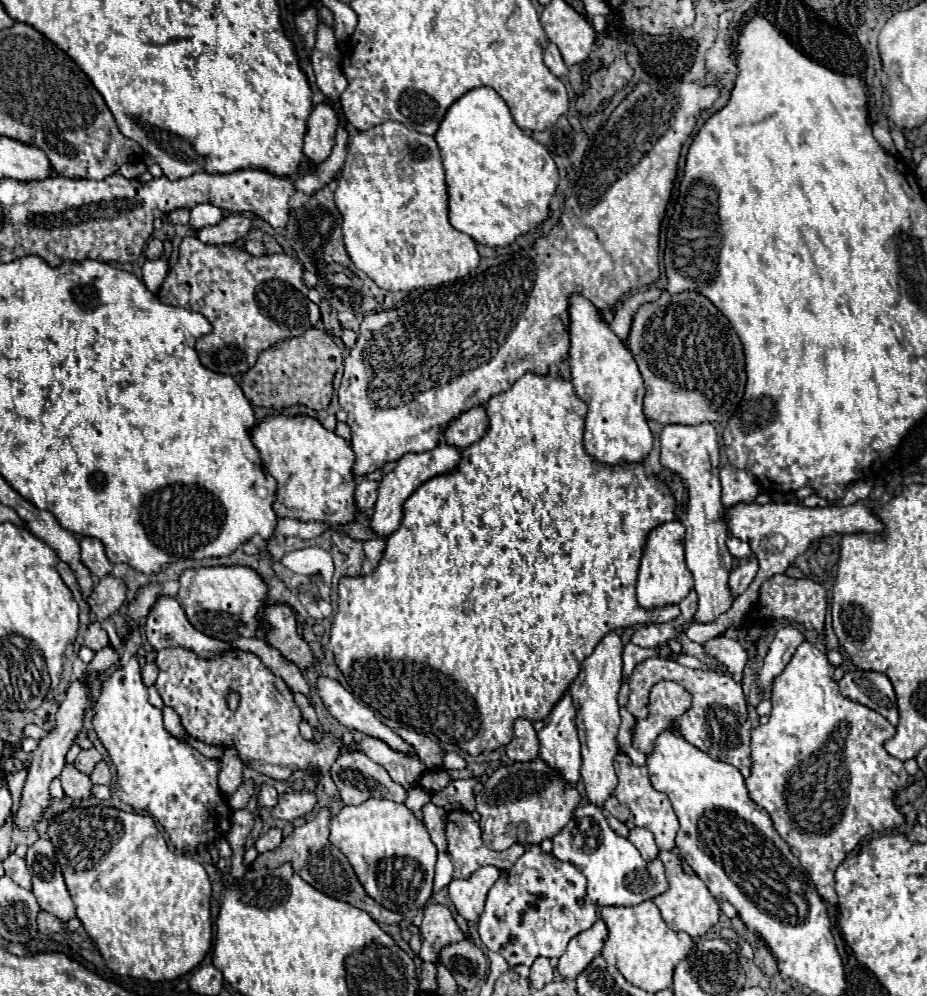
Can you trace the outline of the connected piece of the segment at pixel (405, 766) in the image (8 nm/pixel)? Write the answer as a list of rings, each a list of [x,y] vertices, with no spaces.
[[[364,737],[360,743],[356,743],[356,751],[366,753],[372,761],[380,763],[388,775],[406,789],[412,789],[416,785],[416,779],[426,769],[414,753],[400,753],[374,737]]]

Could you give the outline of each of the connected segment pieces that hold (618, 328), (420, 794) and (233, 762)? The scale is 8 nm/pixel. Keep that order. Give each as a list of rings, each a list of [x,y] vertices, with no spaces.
[[[650,287],[648,291],[640,291],[640,293],[636,293],[636,295],[632,295],[630,299],[626,299],[624,305],[616,311],[614,321],[610,323],[610,329],[618,335],[618,339],[620,339],[622,343],[628,341],[628,333],[630,333],[630,325],[632,325],[632,319],[634,319],[636,309],[638,309],[640,305],[644,305],[644,303],[656,301],[656,299],[660,297],[660,293],[662,293],[662,291],[660,291],[658,287]]]
[[[414,787],[414,789],[416,789],[416,793],[410,793],[404,805],[408,805],[408,809],[412,809],[412,813],[416,813],[416,817],[422,819],[422,807],[426,803],[430,803],[430,795],[424,793],[420,787]]]
[[[228,747],[222,757],[222,771],[220,771],[220,789],[226,797],[232,797],[232,793],[242,783],[242,761],[234,747]]]

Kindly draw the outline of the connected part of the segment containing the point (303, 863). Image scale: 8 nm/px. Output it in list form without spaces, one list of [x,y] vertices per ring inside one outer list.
[[[322,807],[320,813],[310,823],[304,823],[302,827],[296,827],[292,831],[292,835],[288,839],[284,839],[274,851],[260,853],[256,857],[256,861],[252,863],[252,867],[254,869],[258,869],[258,867],[270,867],[270,869],[274,869],[274,867],[280,867],[280,865],[284,865],[288,861],[292,865],[292,869],[306,883],[310,883],[314,889],[322,891],[324,895],[340,899],[340,901],[346,901],[346,903],[350,903],[350,905],[366,911],[378,923],[400,923],[402,921],[400,913],[392,913],[392,911],[384,909],[382,905],[378,905],[374,899],[370,899],[366,895],[366,891],[360,885],[358,877],[354,875],[348,859],[328,841],[328,835],[330,835],[330,813],[328,813],[328,809]]]

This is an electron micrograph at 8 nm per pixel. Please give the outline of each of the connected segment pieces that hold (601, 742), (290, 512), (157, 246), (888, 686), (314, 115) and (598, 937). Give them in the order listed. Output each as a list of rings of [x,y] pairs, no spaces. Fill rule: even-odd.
[[[610,631],[596,645],[594,653],[582,661],[580,673],[570,685],[570,695],[576,707],[578,737],[582,743],[582,781],[586,787],[588,801],[596,807],[604,807],[604,803],[612,797],[618,785],[618,777],[614,773],[614,757],[618,753],[616,733],[620,727],[620,713],[616,703],[616,695],[622,685],[620,673],[622,673],[622,641],[614,631]]]
[[[272,415],[256,423],[250,433],[264,467],[278,483],[274,503],[278,517],[316,521],[332,527],[356,521],[356,479],[352,473],[356,457],[352,447],[342,437],[338,437],[334,431],[324,429],[320,421],[306,415]]]
[[[152,237],[152,239],[148,241],[148,245],[146,245],[146,257],[148,257],[148,259],[160,259],[162,253],[164,253],[164,245],[162,245],[162,241]]]
[[[856,669],[856,671],[846,673],[840,679],[838,687],[846,699],[874,709],[882,717],[886,717],[892,725],[898,725],[896,693],[894,693],[892,683],[886,675]]]
[[[318,103],[308,117],[308,133],[304,137],[304,155],[320,165],[332,151],[338,129],[338,113],[330,103]]]
[[[598,917],[598,921],[590,929],[570,939],[566,953],[558,961],[560,975],[564,979],[576,979],[590,965],[592,957],[600,955],[606,939],[608,939],[608,929],[604,921]]]

